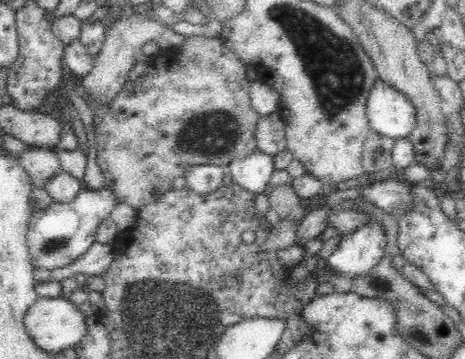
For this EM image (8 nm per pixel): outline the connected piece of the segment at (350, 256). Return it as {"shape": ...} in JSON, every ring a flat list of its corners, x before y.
{"shape":[[374,220,367,226,343,235,335,250,328,256,327,266,337,273,343,273,353,280,355,277,366,275,384,257,384,247,388,233]]}

